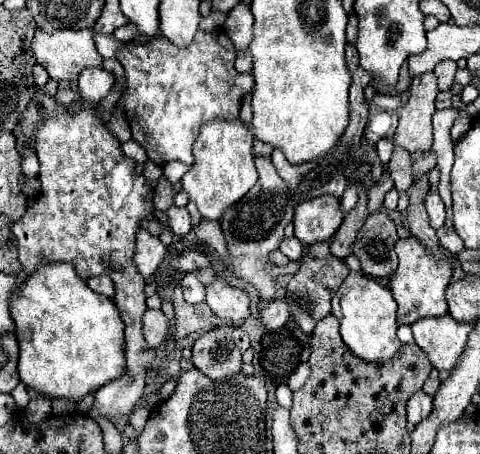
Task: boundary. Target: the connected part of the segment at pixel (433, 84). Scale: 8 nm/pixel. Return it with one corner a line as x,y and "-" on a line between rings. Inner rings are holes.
433,72
427,74
419,74
413,78
411,82
411,94
405,106
397,108
397,116
399,116
399,126
395,130
395,144
405,148
407,152
427,152
431,150
431,142
433,142
433,134
431,134
431,116
435,112
435,98
437,98
439,90
437,90
437,78

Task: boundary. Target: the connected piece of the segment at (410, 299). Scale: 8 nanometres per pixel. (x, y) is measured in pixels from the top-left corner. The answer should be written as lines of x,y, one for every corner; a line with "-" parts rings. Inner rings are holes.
401,238
395,244
395,252
399,256
399,268
391,278
391,292
397,302
397,324
411,326
421,318
447,314
445,288
449,286
449,280
453,274
449,262
437,260
435,256
427,254
421,242
415,238

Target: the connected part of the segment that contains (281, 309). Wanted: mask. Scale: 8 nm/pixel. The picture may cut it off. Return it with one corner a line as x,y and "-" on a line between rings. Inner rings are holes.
275,300
269,302
261,312
259,312
259,320
267,330
279,330
285,326
285,322
289,320
289,306
285,300

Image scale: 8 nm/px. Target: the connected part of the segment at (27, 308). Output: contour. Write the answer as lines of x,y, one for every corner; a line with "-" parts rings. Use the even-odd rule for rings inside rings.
73,264
37,268
15,288
9,310
19,338
19,378
25,386
77,402
125,372
125,328
117,306
89,290

